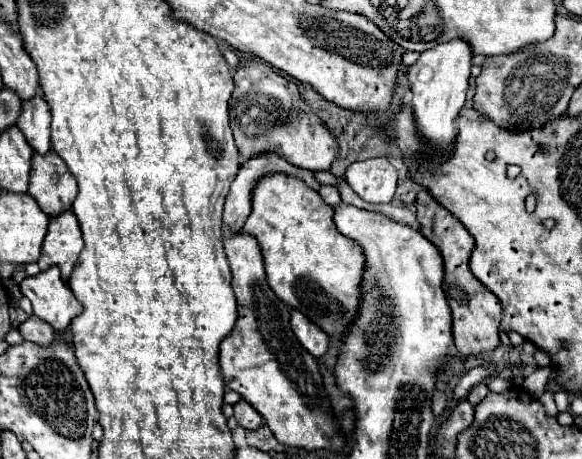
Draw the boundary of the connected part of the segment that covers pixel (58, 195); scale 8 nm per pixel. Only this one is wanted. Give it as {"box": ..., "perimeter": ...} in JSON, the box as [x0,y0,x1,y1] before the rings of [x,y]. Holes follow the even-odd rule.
{"box":[27,151,77,217],"perimeter":[[[55,151],[45,155],[33,153],[27,193],[47,215],[53,217],[65,209],[71,209],[71,203],[77,195],[77,179],[71,175],[69,167],[65,167],[63,159]],[[53,173],[59,175],[59,181]]]}

